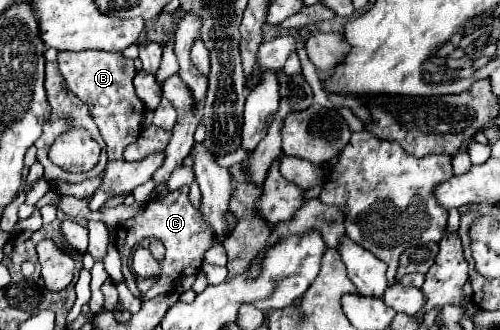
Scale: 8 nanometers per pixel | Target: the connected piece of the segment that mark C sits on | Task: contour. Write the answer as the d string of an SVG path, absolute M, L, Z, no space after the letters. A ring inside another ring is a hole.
M183 185L181 189L167 193L163 199L151 199L137 217L127 219L123 225L119 225L117 237L119 237L117 239L117 249L119 249L121 257L125 283L132 294L140 299L143 299L145 295L147 295L147 299L151 299L151 297L157 297L161 293L171 293L181 277L193 275L193 273L199 271L205 251L215 243L213 231L209 231L209 227L205 227L205 219L201 219L201 213L189 201L189 185ZM149 237L159 239L165 245L167 255L165 255L165 261L161 265L161 279L144 295L137 287L136 277L131 271L128 261L131 249L139 241L149 239Z

